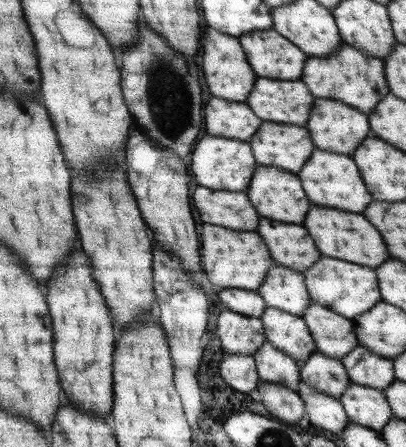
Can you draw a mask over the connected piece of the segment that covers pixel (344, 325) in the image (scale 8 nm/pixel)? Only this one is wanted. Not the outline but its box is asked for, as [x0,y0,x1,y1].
[301,302,358,360]

